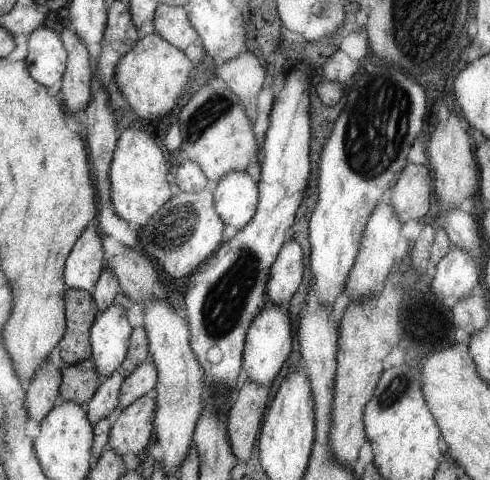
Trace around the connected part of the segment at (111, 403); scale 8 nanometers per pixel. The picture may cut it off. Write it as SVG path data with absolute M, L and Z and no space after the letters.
M113 372L105 378L104 384L100 384L99 390L88 403L88 416L92 424L98 424L100 420L108 418L116 413L119 406L120 391L126 377L122 372Z

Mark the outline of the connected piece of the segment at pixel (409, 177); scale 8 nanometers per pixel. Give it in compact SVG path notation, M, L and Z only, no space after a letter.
M409 162L404 172L396 180L390 190L387 200L395 206L400 220L417 220L430 210L430 172L427 166L415 165Z

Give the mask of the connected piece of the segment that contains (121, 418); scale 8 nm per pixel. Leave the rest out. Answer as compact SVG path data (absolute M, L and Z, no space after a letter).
M151 390L138 398L132 406L117 412L118 420L111 425L107 448L120 456L145 455L148 444L152 444L152 418L157 402L154 396L156 391Z

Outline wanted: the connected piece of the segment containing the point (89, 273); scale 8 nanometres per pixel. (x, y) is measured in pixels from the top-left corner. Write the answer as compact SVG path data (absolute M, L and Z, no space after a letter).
M95 225L87 228L79 236L70 258L67 259L64 276L68 289L78 288L89 293L94 292L96 283L102 276L100 272L104 268L104 250L94 228Z

